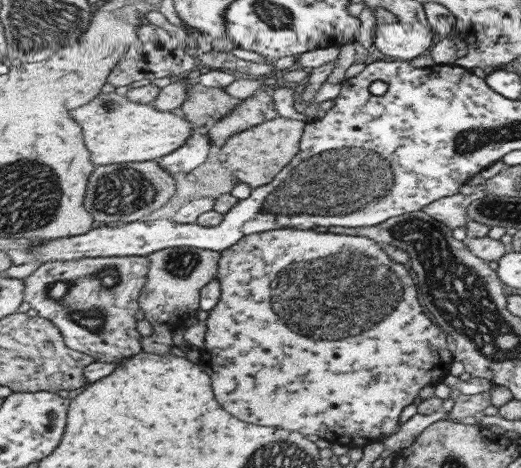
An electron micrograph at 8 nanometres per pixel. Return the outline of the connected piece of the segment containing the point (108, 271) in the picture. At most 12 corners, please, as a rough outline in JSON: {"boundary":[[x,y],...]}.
{"boundary":[[147,256],[45,262],[24,301],[65,345],[141,349]]}

